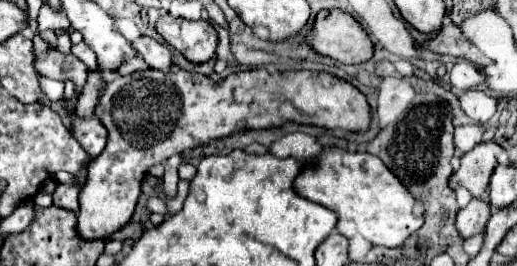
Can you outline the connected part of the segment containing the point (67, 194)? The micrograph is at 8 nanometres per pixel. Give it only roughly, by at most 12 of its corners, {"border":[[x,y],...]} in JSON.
{"border":[[60,183],[54,191],[54,205],[78,211],[80,183]]}

